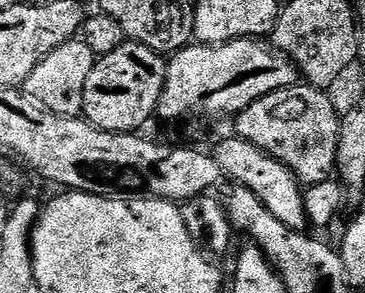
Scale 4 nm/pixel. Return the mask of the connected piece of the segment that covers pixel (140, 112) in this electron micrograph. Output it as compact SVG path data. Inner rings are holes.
M126 41L111 49L111 53L94 62L91 77L87 77L87 89L83 93L84 118L104 131L140 132L141 126L157 115L166 66L166 60L158 52L142 43Z

